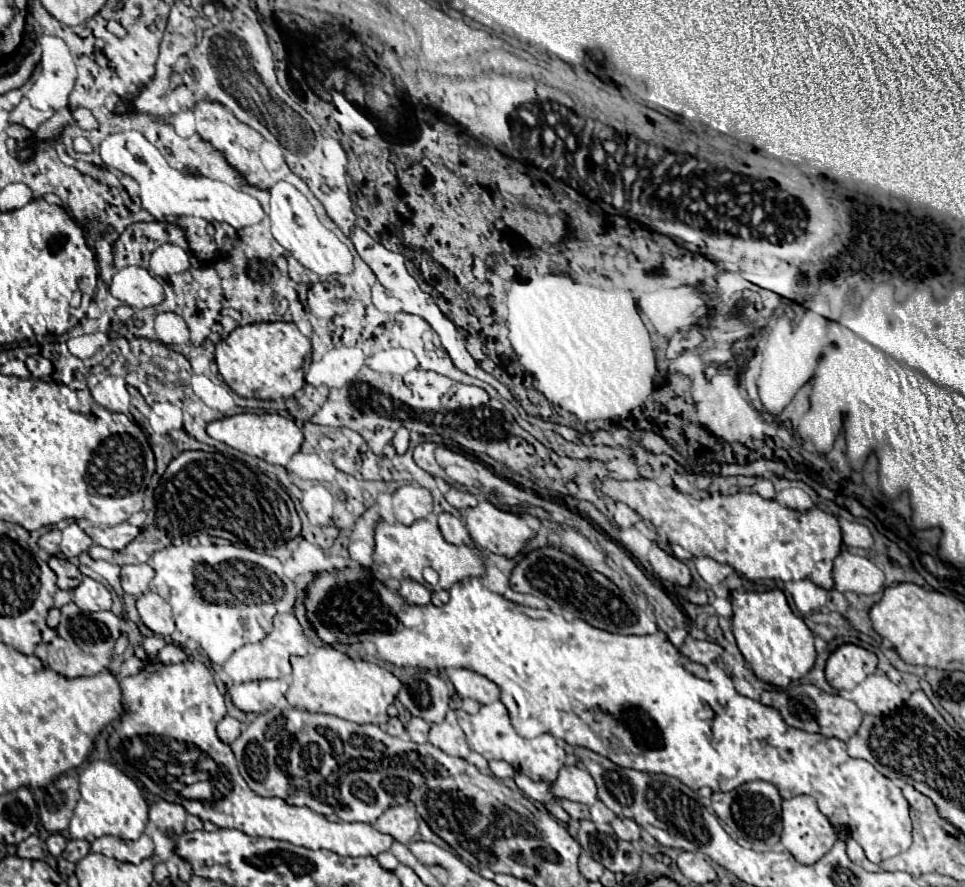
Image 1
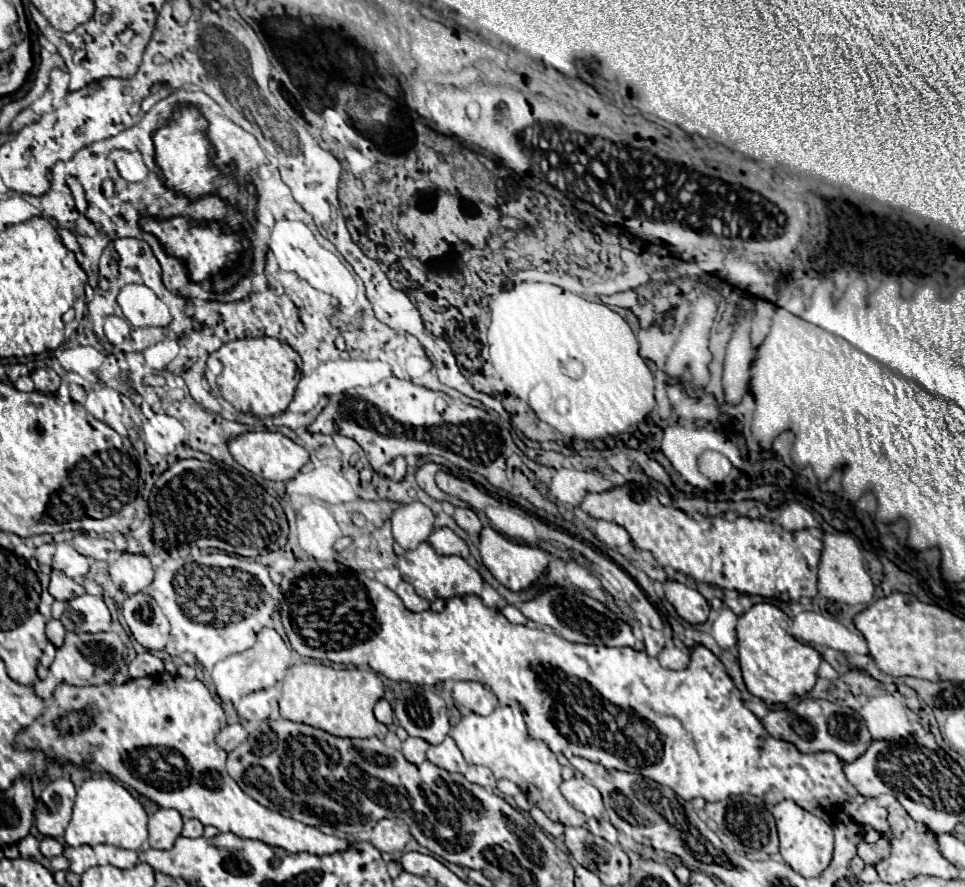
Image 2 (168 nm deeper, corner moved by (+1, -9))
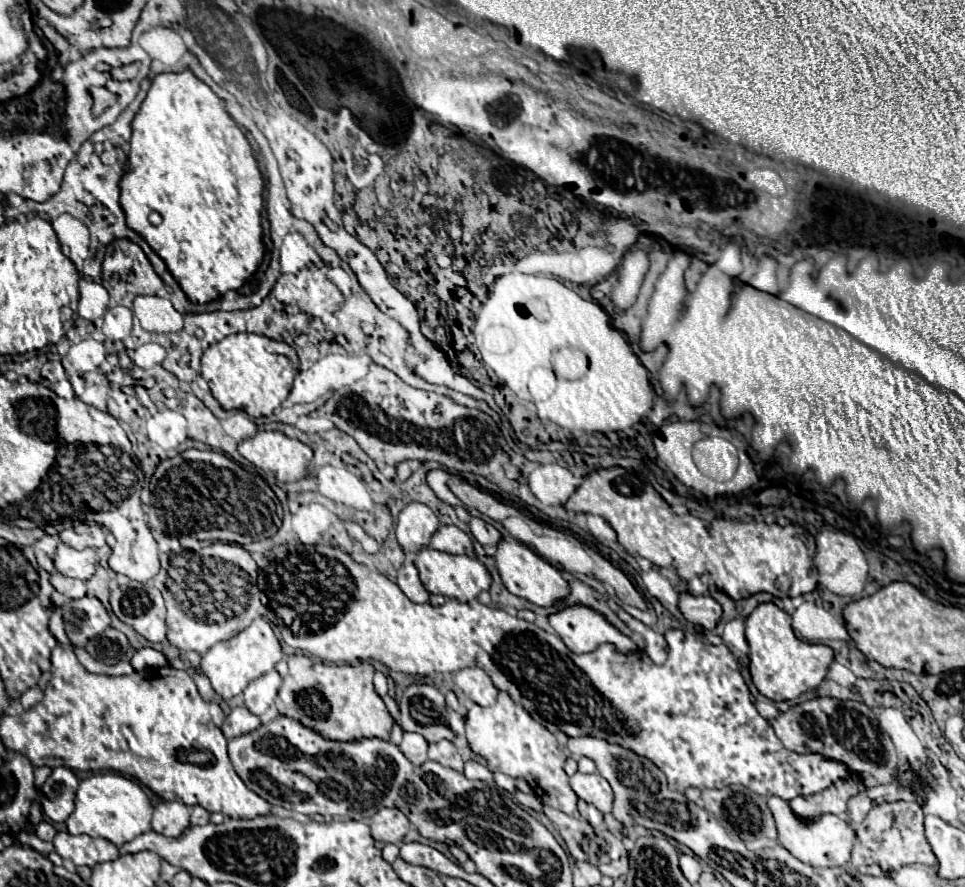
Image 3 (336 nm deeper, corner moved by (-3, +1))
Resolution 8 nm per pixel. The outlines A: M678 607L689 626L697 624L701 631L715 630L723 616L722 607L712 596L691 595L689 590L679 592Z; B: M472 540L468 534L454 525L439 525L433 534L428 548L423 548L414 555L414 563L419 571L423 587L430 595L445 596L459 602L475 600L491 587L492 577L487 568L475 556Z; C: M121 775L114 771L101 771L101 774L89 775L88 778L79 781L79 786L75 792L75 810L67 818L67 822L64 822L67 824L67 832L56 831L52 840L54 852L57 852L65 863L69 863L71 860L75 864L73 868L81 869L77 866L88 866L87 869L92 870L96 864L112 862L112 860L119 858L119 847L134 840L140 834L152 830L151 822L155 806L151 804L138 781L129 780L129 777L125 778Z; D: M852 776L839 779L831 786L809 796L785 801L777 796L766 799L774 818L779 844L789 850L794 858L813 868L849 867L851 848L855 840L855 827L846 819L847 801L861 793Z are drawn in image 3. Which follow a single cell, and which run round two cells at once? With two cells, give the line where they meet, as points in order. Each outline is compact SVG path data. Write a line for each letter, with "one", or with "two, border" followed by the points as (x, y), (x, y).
A: one
B: two, border (428, 547), (446, 553), (465, 553), (475, 557)
C: two, border (67, 831), (74, 834), (86, 833), (92, 837), (102, 837), (118, 847)
D: two, border (788, 801), (790, 809), (806, 822), (815, 821), (823, 813), (827, 812), (844, 816)

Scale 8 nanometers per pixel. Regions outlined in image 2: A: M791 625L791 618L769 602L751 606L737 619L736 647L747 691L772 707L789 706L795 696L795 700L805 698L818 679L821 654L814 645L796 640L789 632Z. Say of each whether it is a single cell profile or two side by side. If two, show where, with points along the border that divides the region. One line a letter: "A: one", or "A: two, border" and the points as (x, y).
A: one

